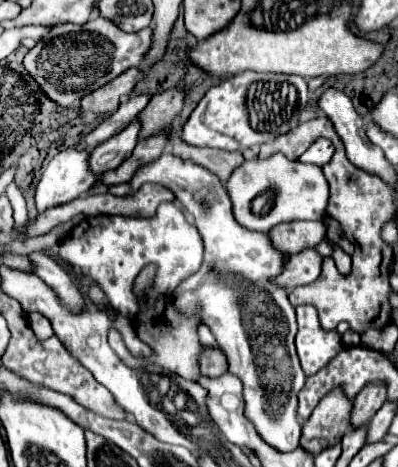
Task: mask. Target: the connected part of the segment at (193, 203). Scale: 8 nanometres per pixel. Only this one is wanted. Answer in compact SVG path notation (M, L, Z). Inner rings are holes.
M163 153L157 161L141 167L129 183L133 191L137 191L147 181L163 185L169 191L173 191L173 195L183 203L187 213L193 215L193 223L205 241L205 261L201 269L193 273L189 279L179 283L179 287L173 291L173 303L185 315L193 315L195 307L201 307L199 309L201 321L213 331L221 351L227 355L229 373L237 375L243 383L245 417L253 423L255 431L259 431L261 439L265 439L265 443L269 443L277 451L297 449L301 437L301 425L297 421L297 395L303 389L307 377L301 371L299 357L295 351L295 333L297 333L295 309L289 303L285 289L279 289L269 283L283 269L285 257L273 249L265 233L239 227L239 223L231 213L231 201L227 191L223 189L223 183L219 181L217 175L213 175L205 167L173 157L171 153Z

